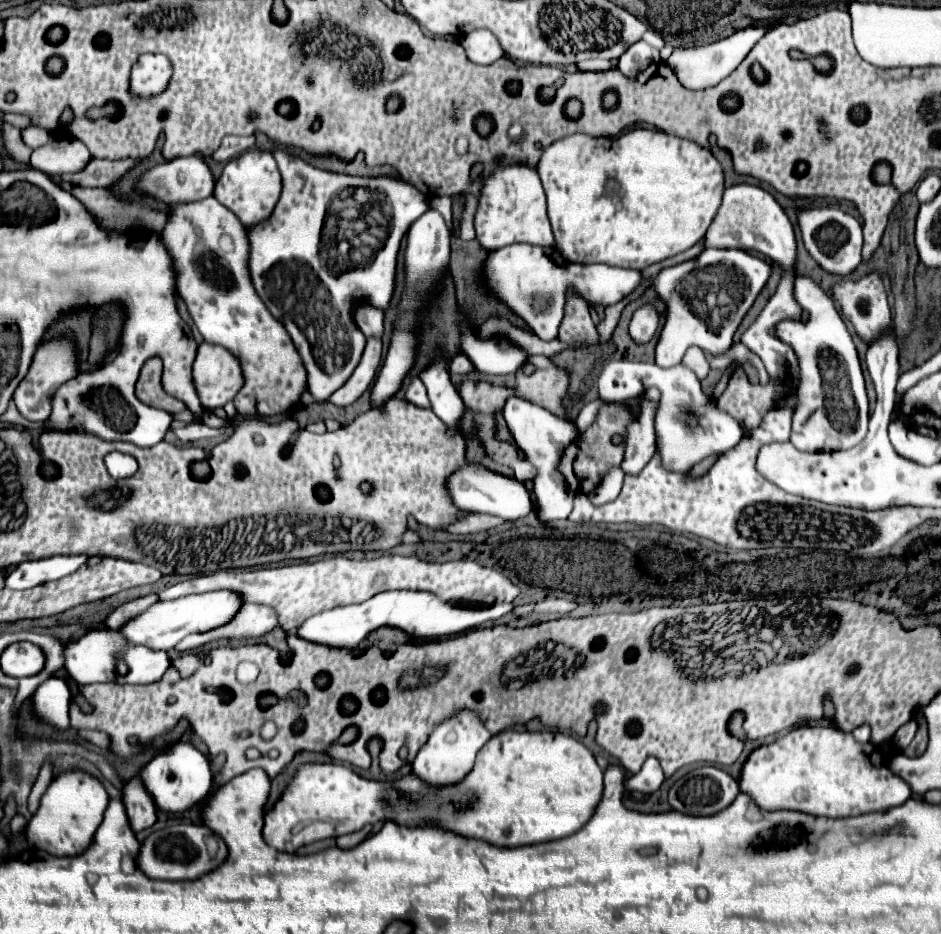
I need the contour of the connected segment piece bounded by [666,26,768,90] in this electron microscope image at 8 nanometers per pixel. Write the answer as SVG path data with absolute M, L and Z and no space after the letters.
M748 26L742 28L738 32L734 32L730 38L718 40L706 46L698 46L698 48L676 48L672 52L672 56L666 60L666 64L672 66L672 70L676 72L678 80L690 88L690 90L704 90L704 88L712 88L718 82L722 82L726 76L730 76L740 62L748 56L748 52L758 44L758 40L768 32L766 26Z

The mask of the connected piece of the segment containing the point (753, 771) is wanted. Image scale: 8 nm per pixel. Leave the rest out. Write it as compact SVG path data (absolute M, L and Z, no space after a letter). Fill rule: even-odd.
M800 726L794 728L790 734L778 738L774 744L754 750L742 768L740 790L750 794L750 798L764 810L784 808L828 818L844 818L886 810L890 806L904 804L912 796L910 786L906 790L906 782L890 772L888 760L878 750L878 746L872 746L870 742L858 744L852 734L830 726Z

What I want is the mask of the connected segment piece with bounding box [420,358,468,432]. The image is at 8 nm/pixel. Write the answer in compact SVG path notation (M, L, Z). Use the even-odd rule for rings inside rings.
M438 358L428 370L420 374L420 380L428 390L428 398L432 400L434 414L452 432L460 432L460 422L468 408L450 380L448 358Z

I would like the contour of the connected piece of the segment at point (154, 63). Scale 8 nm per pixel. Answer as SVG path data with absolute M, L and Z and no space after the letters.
M140 56L132 68L130 90L136 96L160 94L172 76L166 56Z

